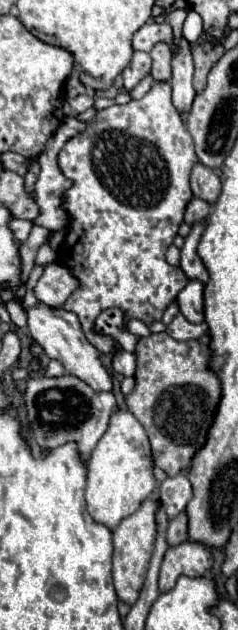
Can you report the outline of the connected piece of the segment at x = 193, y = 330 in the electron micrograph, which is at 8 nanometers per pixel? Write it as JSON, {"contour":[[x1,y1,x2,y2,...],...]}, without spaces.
{"contour":[[177,314,173,318,173,322,167,326,167,334,175,340,195,340,199,338,201,334,207,332,207,324,201,322,201,324,191,324,183,318,183,314]]}

